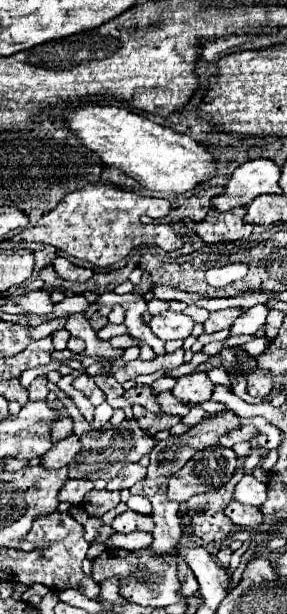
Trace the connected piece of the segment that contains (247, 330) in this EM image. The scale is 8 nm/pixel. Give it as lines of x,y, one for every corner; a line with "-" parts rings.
256,304
252,308
242,310
242,314
236,318
236,322
230,328
230,336
234,334
256,334
266,320
268,306
266,304

